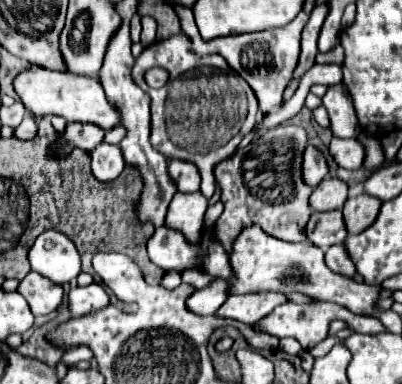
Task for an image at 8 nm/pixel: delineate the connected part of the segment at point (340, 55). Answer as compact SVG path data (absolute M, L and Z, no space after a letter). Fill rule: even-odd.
M341 44L336 45L330 52L327 53L318 53L316 56L316 63L325 64L325 63L337 63L342 64L344 61L344 49Z

